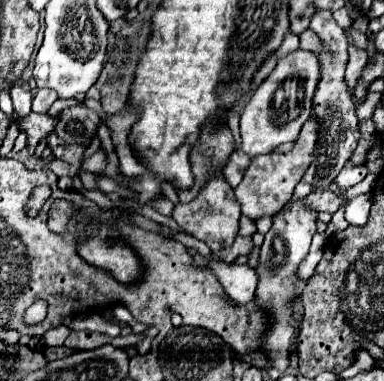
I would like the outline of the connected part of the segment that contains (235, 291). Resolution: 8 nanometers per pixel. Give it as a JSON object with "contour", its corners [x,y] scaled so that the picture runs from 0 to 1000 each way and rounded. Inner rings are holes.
{"contour":[[[547,680],[542,701],[557,706],[557,722],[589,759],[589,769],[620,795],[651,795],[667,764],[667,711],[646,696],[594,696],[578,680]]]}

